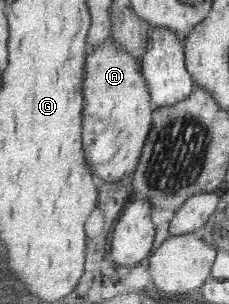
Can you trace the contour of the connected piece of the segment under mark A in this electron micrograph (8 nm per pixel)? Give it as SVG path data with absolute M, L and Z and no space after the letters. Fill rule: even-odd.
M112 36L88 54L85 71L88 72L88 77L85 78L84 153L88 156L95 179L100 187L105 189L106 185L124 181L130 178L127 175L135 173L149 134L152 133L155 109L147 79L145 79L142 59L131 55Z

